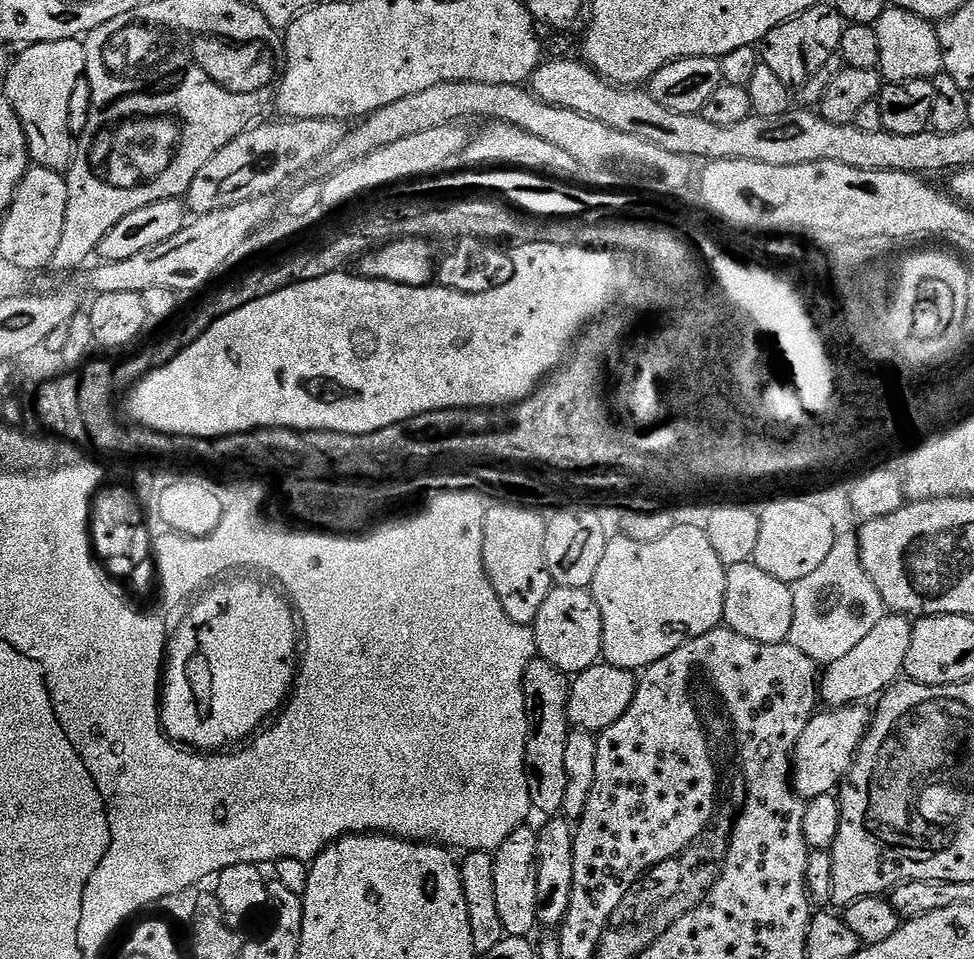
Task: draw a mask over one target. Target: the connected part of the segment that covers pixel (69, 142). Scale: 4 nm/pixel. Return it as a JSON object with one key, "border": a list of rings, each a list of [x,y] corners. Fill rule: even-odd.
{"border":[[[63,40],[62,42],[42,42],[30,44],[17,60],[8,65],[3,77],[2,90],[10,98],[18,118],[22,122],[22,130],[26,130],[28,139],[28,155],[33,165],[49,168],[61,174],[67,173],[72,166],[74,155],[74,132],[72,136],[72,99],[76,96],[76,87],[81,87],[85,79],[86,50],[80,40]]]}

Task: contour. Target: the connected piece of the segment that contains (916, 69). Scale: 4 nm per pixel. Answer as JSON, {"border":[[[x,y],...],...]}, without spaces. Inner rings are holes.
{"border":[[[889,6],[876,19],[874,27],[880,43],[878,71],[887,83],[901,84],[915,80],[932,80],[943,73],[942,46],[938,42],[936,24],[933,21],[924,20],[910,10]]]}

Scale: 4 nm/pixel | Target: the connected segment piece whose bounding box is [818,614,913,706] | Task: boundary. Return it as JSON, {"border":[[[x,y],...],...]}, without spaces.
{"border":[[[885,614],[878,626],[874,626],[874,630],[870,630],[870,634],[866,634],[854,650],[850,650],[850,654],[823,669],[818,684],[819,699],[823,703],[825,700],[828,706],[851,706],[857,702],[868,702],[872,695],[875,697],[891,688],[901,679],[904,671],[912,625],[913,621],[907,616]]]}

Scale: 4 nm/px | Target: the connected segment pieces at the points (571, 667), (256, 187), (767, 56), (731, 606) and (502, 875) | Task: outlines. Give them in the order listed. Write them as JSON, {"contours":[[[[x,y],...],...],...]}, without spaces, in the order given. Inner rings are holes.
{"contours":[[[[553,587],[552,592],[546,594],[546,602],[542,602],[542,610],[538,610],[538,618],[531,629],[536,636],[539,659],[569,674],[585,672],[598,663],[604,651],[602,614],[598,602],[587,588]]],[[[276,118],[273,124],[260,122],[244,132],[230,146],[218,150],[206,166],[202,166],[198,178],[190,186],[186,204],[196,216],[205,216],[238,202],[246,202],[255,196],[272,196],[287,182],[288,176],[296,176],[308,167],[319,165],[324,155],[338,142],[342,142],[346,131],[343,120],[290,120]]],[[[821,2],[818,6],[798,14],[786,22],[782,22],[774,30],[770,30],[770,34],[766,34],[766,38],[759,45],[760,59],[766,66],[770,66],[770,70],[774,70],[774,74],[778,74],[778,78],[782,78],[782,82],[786,82],[789,88],[799,90],[810,77],[818,74],[818,70],[822,70],[822,66],[826,66],[826,62],[830,62],[832,56],[839,53],[845,27],[844,15],[838,11],[835,3]]],[[[755,562],[727,565],[723,623],[730,630],[742,634],[742,638],[750,638],[754,642],[785,643],[790,626],[794,626],[791,587],[774,578],[774,574],[766,574],[766,570],[759,568]]],[[[525,826],[514,830],[506,842],[494,853],[494,895],[498,901],[498,918],[509,936],[531,937],[532,931],[538,928],[538,838],[537,829]]]]}

